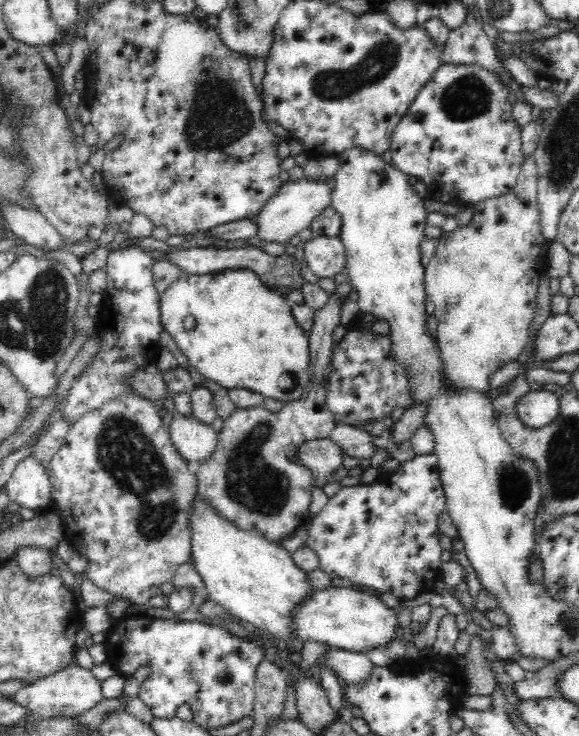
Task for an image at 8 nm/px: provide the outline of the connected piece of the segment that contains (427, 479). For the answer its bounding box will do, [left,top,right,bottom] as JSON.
[306,453,447,602]

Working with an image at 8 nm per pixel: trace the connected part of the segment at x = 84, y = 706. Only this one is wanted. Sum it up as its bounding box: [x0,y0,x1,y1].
[13,662,102,719]

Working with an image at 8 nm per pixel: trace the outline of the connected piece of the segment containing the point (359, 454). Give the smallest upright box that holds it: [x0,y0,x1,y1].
[330,424,377,459]

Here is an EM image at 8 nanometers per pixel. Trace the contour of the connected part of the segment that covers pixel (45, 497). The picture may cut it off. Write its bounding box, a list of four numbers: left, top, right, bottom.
[6,456,52,510]

